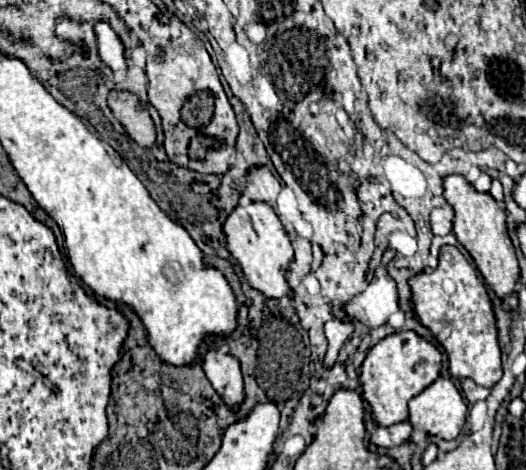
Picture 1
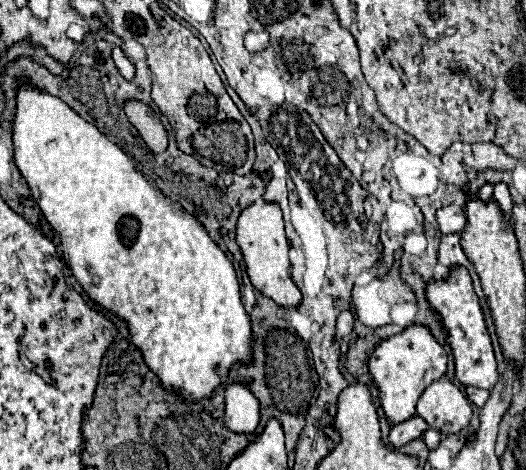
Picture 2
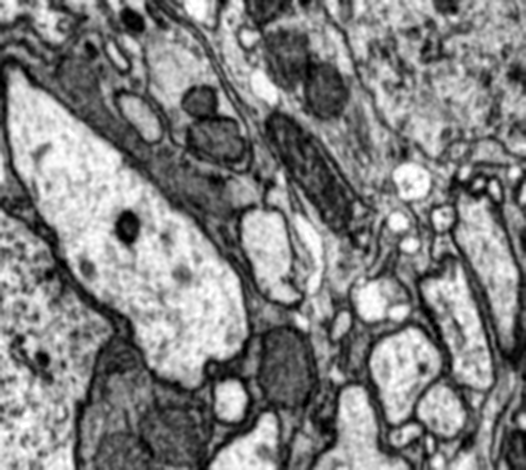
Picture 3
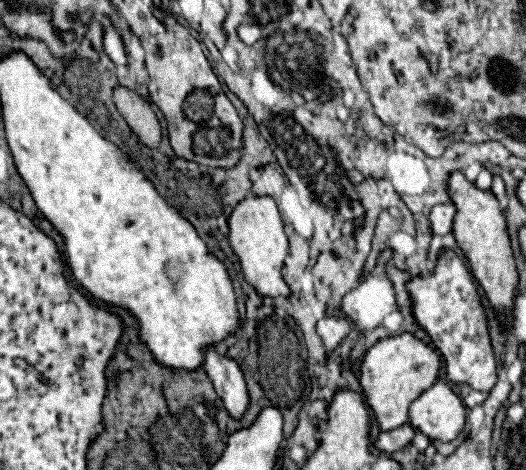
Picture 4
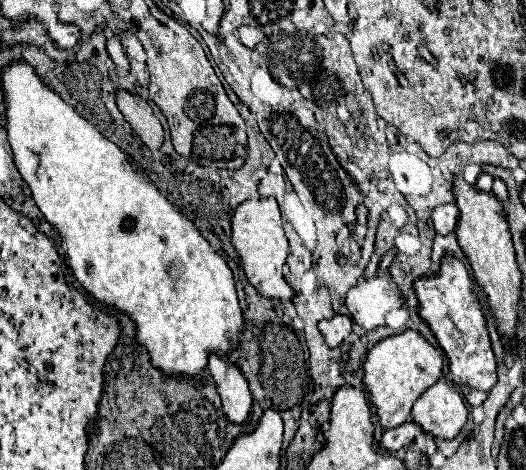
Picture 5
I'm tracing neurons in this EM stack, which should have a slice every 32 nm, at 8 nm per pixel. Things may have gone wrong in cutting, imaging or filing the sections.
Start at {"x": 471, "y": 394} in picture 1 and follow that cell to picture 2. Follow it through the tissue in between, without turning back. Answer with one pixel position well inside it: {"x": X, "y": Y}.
{"x": 479, "y": 396}

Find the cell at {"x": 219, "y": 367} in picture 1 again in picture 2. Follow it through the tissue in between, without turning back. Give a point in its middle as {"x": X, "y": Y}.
{"x": 242, "y": 408}

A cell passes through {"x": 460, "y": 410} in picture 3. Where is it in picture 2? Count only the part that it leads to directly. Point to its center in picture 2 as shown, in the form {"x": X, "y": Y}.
{"x": 444, "y": 406}

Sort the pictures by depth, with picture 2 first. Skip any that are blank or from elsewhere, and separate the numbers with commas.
2, 3, 5, 4, 1

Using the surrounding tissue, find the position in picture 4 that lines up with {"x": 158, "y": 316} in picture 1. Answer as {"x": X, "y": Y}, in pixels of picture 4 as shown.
{"x": 156, "y": 314}

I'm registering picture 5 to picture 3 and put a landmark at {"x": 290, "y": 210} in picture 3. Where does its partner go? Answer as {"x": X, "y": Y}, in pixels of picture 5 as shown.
{"x": 285, "y": 198}

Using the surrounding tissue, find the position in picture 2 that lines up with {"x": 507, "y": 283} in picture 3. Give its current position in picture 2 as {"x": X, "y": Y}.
{"x": 510, "y": 288}

